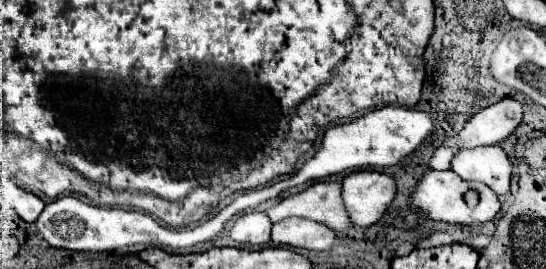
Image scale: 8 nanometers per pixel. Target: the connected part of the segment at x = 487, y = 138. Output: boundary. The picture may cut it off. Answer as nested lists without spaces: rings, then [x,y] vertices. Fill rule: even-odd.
[[[506,97],[506,99],[502,99],[502,101],[494,103],[494,105],[490,105],[490,107],[482,109],[482,111],[478,111],[474,117],[470,117],[468,123],[464,125],[464,129],[462,129],[456,137],[446,139],[446,141],[434,151],[434,155],[432,155],[428,167],[430,167],[430,169],[450,169],[450,159],[454,157],[454,153],[458,153],[458,151],[464,149],[464,147],[498,145],[498,143],[502,143],[502,141],[518,127],[520,121],[522,121],[522,103],[516,101],[516,99]]]

